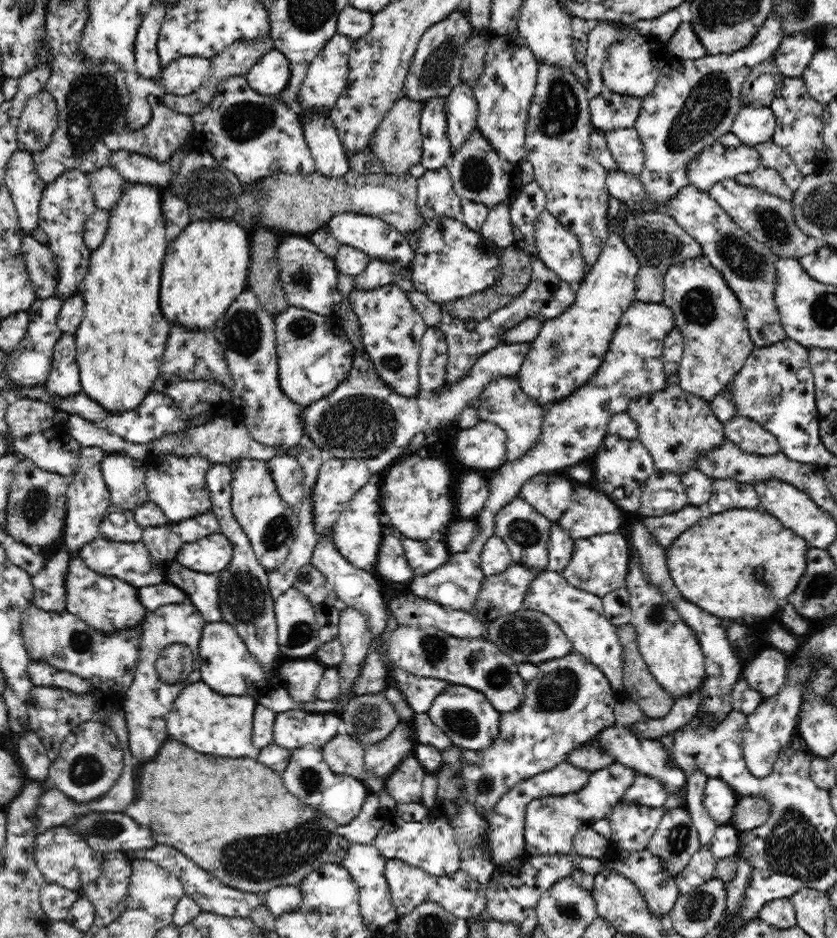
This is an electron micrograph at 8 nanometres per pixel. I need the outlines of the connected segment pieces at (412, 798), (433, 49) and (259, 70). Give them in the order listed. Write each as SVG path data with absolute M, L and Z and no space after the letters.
M407 756L385 780L385 790L400 804L420 803L422 782L427 774L416 757Z
M457 8L454 12L450 12L448 18L426 30L418 42L410 70L407 72L404 83L405 96L422 103L432 97L447 97L461 82L462 57L473 35L474 31L466 13Z
M271 48L243 76L254 91L278 95L290 84L290 74L290 60L278 49Z

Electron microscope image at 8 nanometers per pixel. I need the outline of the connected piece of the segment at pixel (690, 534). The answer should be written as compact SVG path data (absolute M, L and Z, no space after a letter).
M736 508L702 517L698 524L691 526L682 536L666 548L668 574L674 579L674 592L700 606L707 613L723 620L742 618L746 614L768 616L778 611L778 602L787 600L798 586L802 572L806 570L808 543L804 537L792 533L776 517L758 510Z

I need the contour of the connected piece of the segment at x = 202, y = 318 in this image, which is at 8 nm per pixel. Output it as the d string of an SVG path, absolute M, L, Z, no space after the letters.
M234 217L229 219L193 219L169 244L162 264L161 310L170 324L184 325L190 331L214 329L215 322L248 290L247 280L252 261L251 229L242 228Z

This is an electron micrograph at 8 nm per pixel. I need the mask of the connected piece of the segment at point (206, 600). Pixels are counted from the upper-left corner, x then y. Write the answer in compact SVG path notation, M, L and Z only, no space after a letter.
M176 560L165 569L166 580L186 592L188 602L202 613L207 623L221 620L217 575L190 570Z

